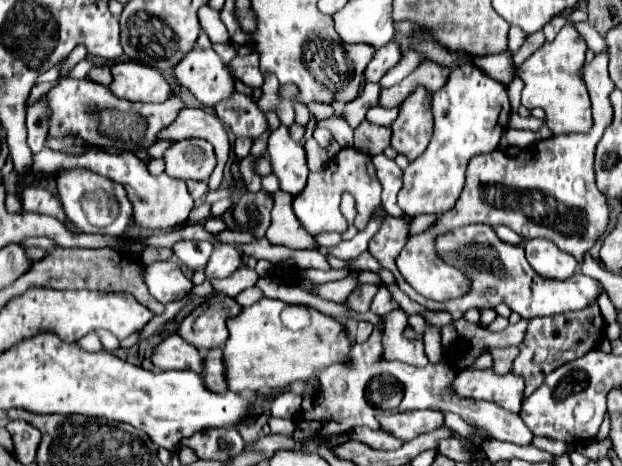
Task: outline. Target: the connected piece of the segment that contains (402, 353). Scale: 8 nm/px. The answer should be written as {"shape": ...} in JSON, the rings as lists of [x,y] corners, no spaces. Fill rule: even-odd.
{"shape":[[[404,310],[390,312],[386,316],[386,330],[382,338],[382,356],[386,360],[400,360],[412,366],[426,366],[428,358],[424,356],[422,340],[408,340],[404,328],[408,326],[408,314]]]}

